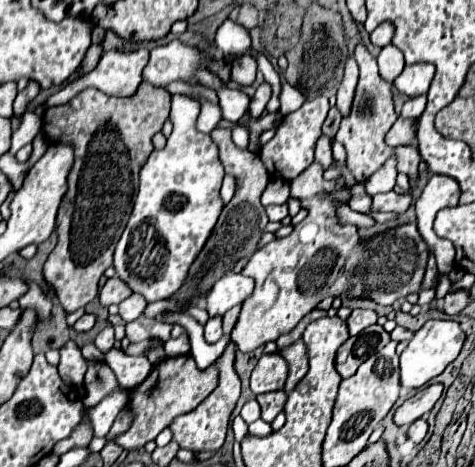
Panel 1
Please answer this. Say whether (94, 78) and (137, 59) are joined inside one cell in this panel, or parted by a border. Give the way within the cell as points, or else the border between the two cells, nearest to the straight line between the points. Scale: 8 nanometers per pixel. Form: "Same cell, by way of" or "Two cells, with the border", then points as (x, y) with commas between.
Same cell, by way of (134, 71)

